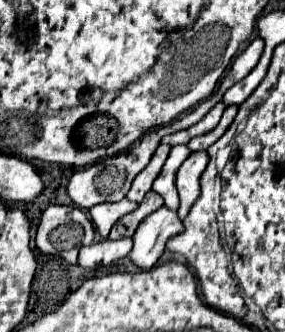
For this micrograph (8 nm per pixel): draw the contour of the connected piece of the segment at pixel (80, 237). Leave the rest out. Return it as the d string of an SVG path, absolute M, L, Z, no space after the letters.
M50 205L42 213L38 225L36 247L46 255L60 255L74 247L84 247L94 243L96 229L88 215L78 207Z

